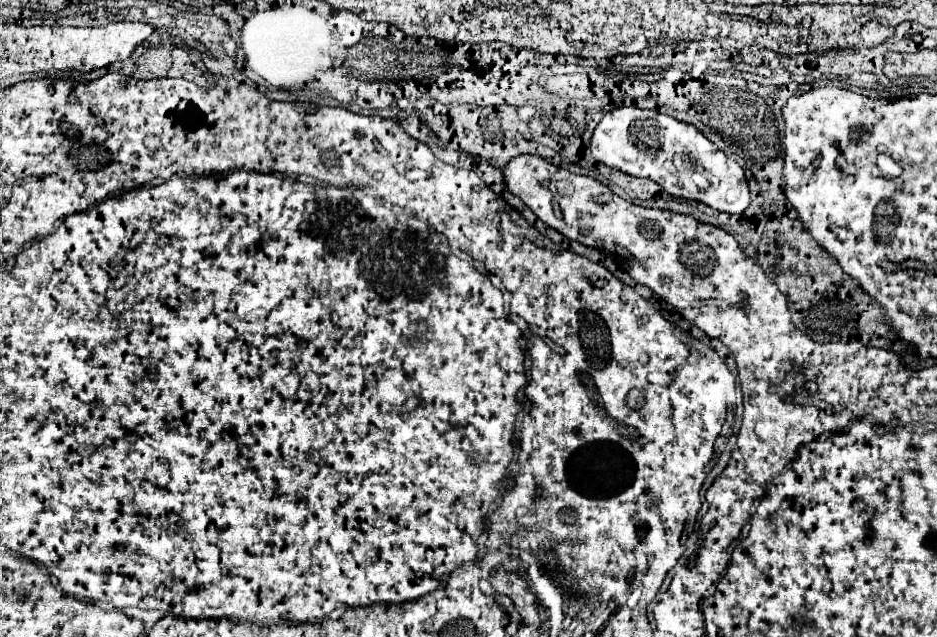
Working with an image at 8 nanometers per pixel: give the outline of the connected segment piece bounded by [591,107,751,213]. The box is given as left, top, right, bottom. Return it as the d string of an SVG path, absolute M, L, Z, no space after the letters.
M619 107L619 109L613 109L613 111L605 113L601 123L597 125L597 129L593 133L591 153L597 161L607 163L615 169L621 169L629 175L653 179L655 183L667 187L667 193L671 193L675 197L701 201L701 203L709 205L711 209L717 209L717 211L723 211L723 213L743 213L747 209L747 205L751 203L745 173L733 159L729 159L723 151L719 151L717 145L711 143L693 125L681 123L681 121L669 117L669 115L661 115L661 113L651 111L651 109Z

